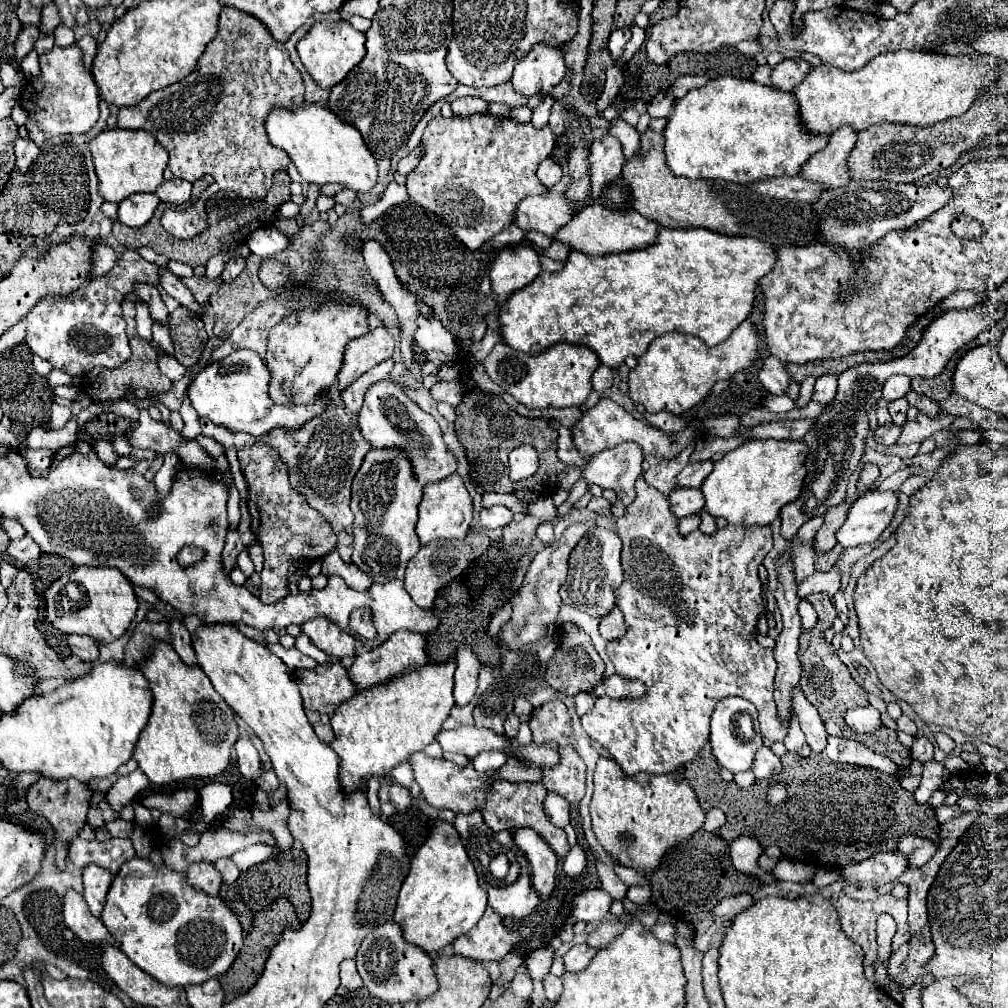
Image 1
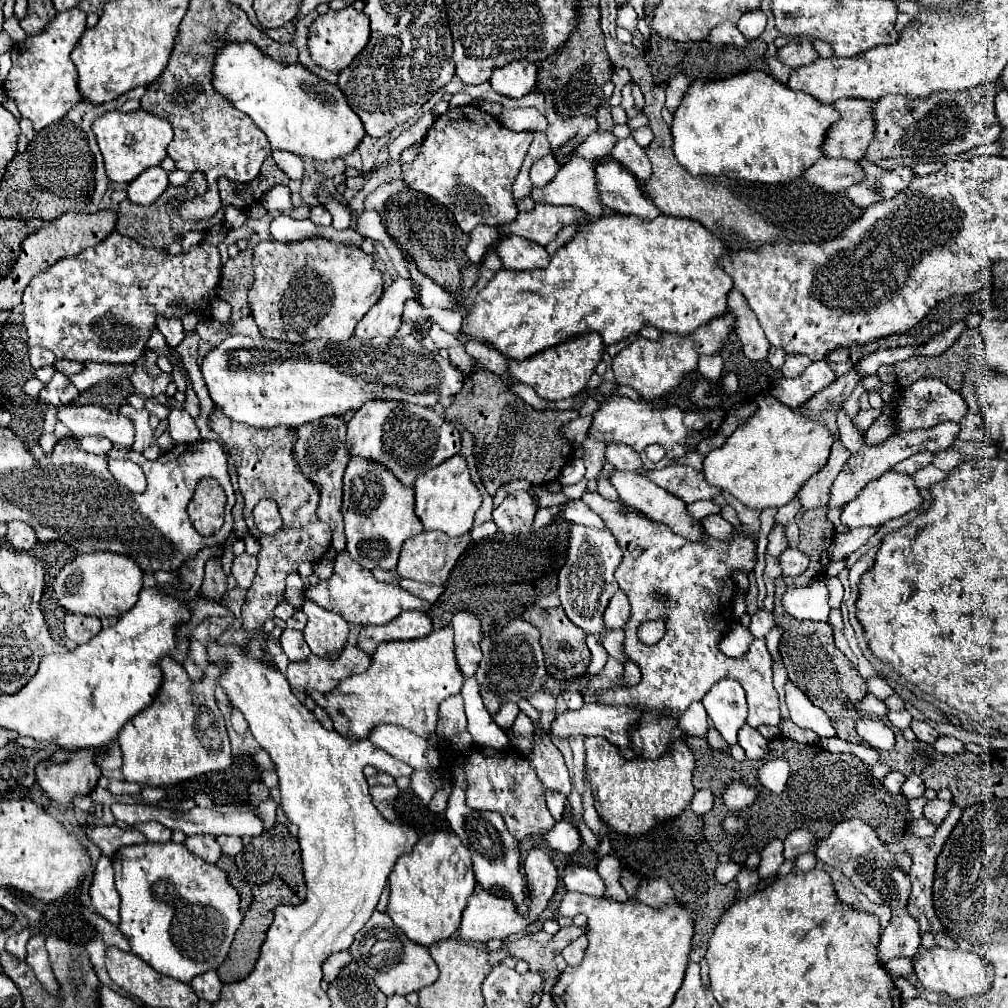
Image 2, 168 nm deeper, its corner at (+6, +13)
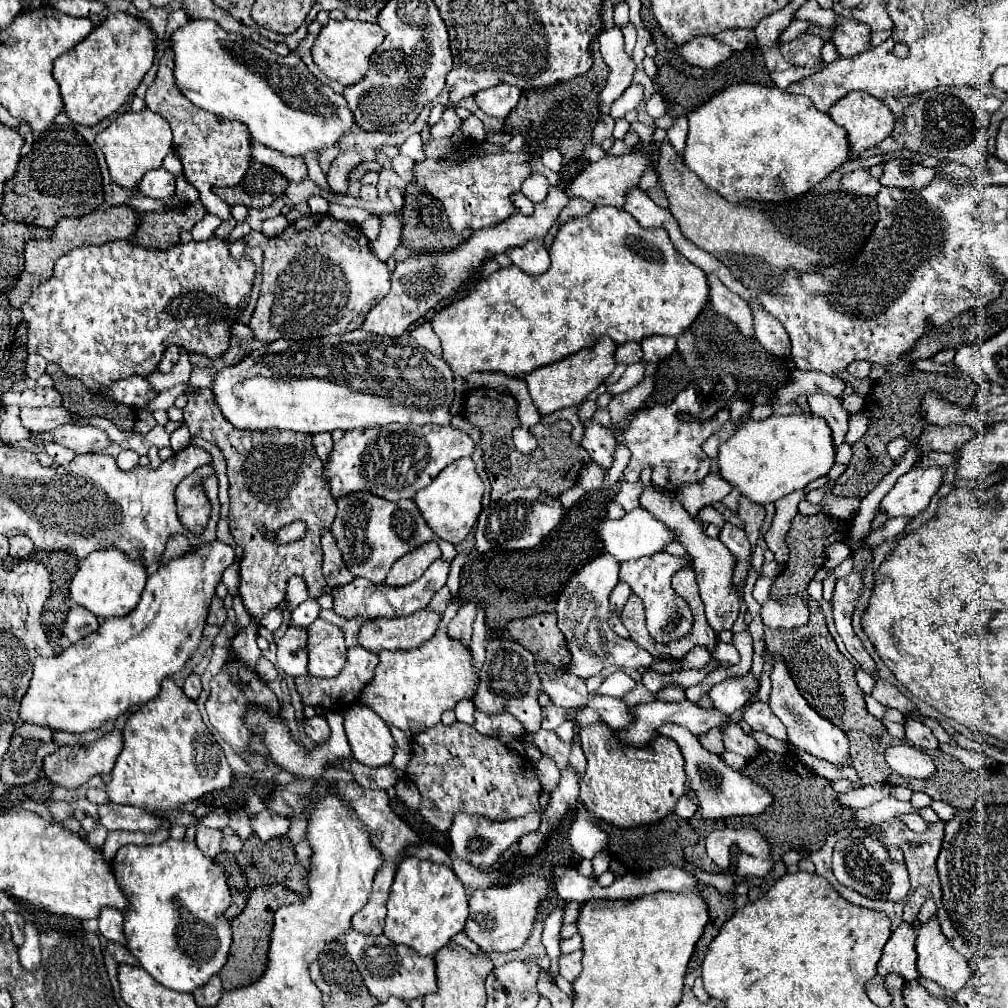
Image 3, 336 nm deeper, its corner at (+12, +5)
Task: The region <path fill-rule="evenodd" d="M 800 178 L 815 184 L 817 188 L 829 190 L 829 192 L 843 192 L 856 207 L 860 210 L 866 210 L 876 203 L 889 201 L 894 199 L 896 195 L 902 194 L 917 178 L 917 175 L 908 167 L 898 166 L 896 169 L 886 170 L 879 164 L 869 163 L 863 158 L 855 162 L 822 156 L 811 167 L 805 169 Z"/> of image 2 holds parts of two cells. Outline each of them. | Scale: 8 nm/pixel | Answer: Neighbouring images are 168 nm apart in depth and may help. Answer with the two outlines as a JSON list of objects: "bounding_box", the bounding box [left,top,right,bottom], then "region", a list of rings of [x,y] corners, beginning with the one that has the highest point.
[{"bounding_box":[800,156,863,192],"region":[[[822,156],[805,169],[800,178],[829,192],[843,192],[850,185],[862,180],[863,172],[855,161]]]},{"bounding_box":[843,158,917,210],"region":[[[863,158],[857,163],[863,172],[863,178],[846,188],[843,194],[860,210],[894,199],[917,178],[915,171],[908,167],[898,166],[896,169],[886,170]]]}]

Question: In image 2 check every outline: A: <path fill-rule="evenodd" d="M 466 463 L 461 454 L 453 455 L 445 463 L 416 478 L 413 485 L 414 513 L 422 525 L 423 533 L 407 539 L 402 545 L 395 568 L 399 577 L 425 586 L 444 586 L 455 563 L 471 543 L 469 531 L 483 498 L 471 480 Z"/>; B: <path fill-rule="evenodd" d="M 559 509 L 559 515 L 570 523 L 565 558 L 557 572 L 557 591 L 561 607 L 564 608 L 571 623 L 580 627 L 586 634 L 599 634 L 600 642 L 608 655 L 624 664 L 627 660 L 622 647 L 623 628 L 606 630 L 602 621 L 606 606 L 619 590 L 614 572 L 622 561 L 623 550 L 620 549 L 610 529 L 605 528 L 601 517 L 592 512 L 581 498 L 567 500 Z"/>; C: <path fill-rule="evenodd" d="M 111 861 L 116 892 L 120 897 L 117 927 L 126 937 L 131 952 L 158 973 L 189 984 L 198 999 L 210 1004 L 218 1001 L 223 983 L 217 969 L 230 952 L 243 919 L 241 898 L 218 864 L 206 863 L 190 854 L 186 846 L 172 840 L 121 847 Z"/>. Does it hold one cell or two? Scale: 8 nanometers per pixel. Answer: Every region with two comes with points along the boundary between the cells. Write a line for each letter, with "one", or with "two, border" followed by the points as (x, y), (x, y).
A: two, border (423, 532), (439, 529), (450, 536), (457, 536), (468, 532)
B: two, border (570, 523), (587, 525), (604, 528)
C: two, border (216, 970), (211, 969), (201, 972), (189, 984)

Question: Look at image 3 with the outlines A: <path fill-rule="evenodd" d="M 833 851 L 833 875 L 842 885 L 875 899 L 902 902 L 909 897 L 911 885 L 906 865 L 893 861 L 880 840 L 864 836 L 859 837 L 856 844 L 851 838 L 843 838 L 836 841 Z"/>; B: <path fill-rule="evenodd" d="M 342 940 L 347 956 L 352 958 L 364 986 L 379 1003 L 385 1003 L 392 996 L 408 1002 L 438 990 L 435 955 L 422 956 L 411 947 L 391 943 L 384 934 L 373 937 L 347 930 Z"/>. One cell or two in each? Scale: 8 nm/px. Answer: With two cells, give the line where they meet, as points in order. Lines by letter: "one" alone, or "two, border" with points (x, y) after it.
A: one
B: one

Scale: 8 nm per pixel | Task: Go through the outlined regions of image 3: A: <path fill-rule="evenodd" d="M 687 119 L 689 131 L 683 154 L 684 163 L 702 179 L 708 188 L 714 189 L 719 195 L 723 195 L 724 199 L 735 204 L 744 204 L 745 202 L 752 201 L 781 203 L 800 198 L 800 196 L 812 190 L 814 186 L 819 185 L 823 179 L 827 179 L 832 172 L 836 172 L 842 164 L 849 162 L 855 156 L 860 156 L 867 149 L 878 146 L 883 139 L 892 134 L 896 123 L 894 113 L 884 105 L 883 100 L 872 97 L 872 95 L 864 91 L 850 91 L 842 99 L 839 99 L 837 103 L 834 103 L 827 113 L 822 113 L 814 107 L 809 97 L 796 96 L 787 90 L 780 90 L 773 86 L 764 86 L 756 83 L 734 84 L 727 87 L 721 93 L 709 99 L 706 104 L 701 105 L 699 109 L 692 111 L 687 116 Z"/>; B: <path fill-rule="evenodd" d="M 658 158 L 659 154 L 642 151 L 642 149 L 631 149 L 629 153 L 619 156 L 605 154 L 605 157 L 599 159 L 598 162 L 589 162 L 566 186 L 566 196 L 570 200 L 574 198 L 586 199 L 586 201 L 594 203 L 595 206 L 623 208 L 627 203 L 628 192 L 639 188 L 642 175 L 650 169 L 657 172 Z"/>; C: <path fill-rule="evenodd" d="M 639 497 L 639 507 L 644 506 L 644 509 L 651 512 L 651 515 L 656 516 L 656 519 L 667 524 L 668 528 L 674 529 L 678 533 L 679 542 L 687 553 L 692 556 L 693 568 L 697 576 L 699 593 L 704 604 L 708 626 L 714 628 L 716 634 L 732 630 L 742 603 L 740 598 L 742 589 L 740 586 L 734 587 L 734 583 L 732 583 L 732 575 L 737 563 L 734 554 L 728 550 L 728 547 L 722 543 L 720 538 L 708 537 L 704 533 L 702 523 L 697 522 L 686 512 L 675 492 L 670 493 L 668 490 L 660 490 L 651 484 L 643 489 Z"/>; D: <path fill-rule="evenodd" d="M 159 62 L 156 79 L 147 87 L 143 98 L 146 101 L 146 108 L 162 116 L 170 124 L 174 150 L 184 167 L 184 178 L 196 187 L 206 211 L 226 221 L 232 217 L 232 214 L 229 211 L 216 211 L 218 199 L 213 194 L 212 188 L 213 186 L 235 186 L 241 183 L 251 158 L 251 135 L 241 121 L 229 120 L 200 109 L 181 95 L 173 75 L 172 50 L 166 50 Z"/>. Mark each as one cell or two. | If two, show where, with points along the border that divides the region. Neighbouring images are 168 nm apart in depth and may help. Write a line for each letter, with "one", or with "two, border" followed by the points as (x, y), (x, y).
A: two, border (827, 112), (837, 124), (844, 128), (847, 141), (854, 156)
B: one
C: one
D: one

